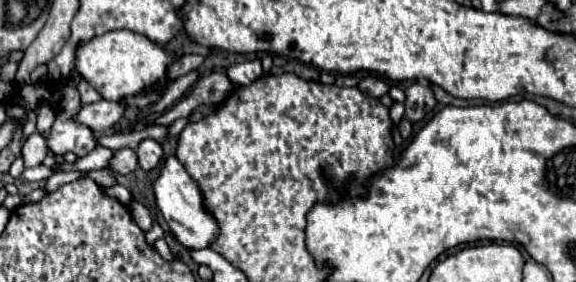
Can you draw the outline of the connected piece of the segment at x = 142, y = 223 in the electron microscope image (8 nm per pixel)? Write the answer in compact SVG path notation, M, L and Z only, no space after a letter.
M131 201L130 212L134 222L144 231L147 232L152 228L153 219L148 210L143 204L137 201Z

